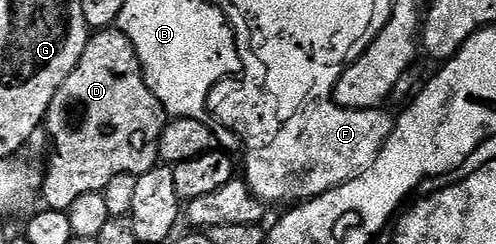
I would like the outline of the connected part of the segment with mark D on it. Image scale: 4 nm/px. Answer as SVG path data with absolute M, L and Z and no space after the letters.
M120 30L94 31L83 50L83 58L79 58L75 70L71 70L71 74L67 74L67 82L63 82L63 86L59 86L55 98L51 98L51 106L47 110L43 121L44 131L49 131L49 136L53 139L53 157L49 160L49 173L44 173L43 176L44 207L54 212L68 212L75 202L75 198L83 198L83 194L91 194L92 192L104 192L107 182L111 182L111 178L119 178L119 174L131 174L138 177L145 172L150 172L152 168L158 167L159 142L161 141L161 135L166 123L167 113L165 108L159 102L159 98L155 98L155 94L147 86L145 75L141 69L141 63L137 57L137 51L132 42Z

